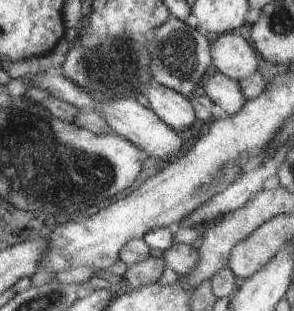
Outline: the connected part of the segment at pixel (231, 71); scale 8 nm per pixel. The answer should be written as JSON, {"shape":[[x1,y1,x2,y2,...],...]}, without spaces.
{"shape":[[223,33,210,44,210,59,217,71,235,81,257,72,257,56,249,43,235,33]]}

